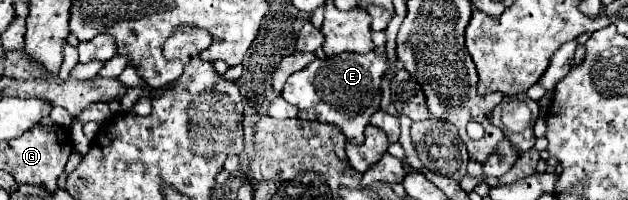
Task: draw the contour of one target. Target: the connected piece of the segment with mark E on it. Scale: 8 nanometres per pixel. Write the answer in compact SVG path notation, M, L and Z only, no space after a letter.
M374 50L366 54L342 52L324 60L316 58L304 70L292 74L286 80L282 96L298 108L300 120L316 120L326 122L330 126L338 126L338 130L342 130L348 142L362 144L364 130L370 124L370 114L380 110L380 84L388 68L390 62L386 54L376 54Z

